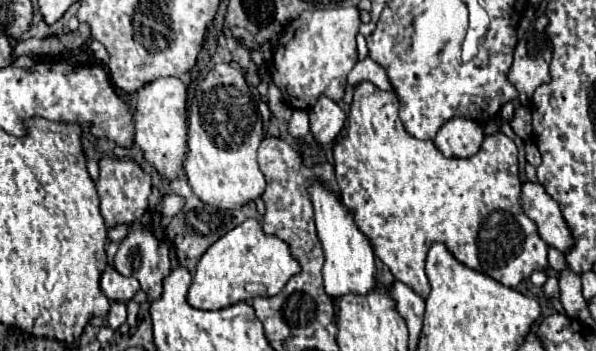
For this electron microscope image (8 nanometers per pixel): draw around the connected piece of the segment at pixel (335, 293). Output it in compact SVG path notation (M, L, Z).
M322 184L310 186L310 198L314 204L316 228L318 228L318 236L320 236L320 242L324 248L324 258L326 258L324 268L322 268L326 294L330 294L332 298L340 298L350 292L356 292L356 284L360 286L358 294L368 292L366 284L372 284L372 290L374 290L376 288L374 252L370 248L370 242L366 240L366 236L358 230L352 212L342 204L342 200L336 194L326 190Z

